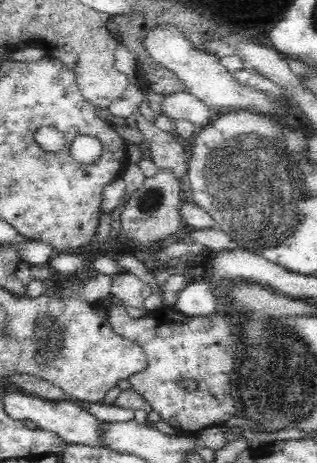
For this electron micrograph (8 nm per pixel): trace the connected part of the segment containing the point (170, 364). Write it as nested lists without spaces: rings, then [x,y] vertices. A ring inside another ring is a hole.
[[[113,299],[109,310],[110,325],[116,335],[142,348],[147,359],[145,371],[130,378],[134,390],[156,411],[161,419],[176,429],[179,434],[197,434],[204,428],[225,423],[232,416],[237,416],[237,397],[234,396],[234,365],[238,360],[238,340],[232,333],[228,318],[216,316],[190,318],[174,307],[162,307],[149,312],[145,318],[132,319],[126,311],[126,306]],[[183,379],[193,379],[198,383],[198,389],[187,392],[179,389],[177,383]]]

